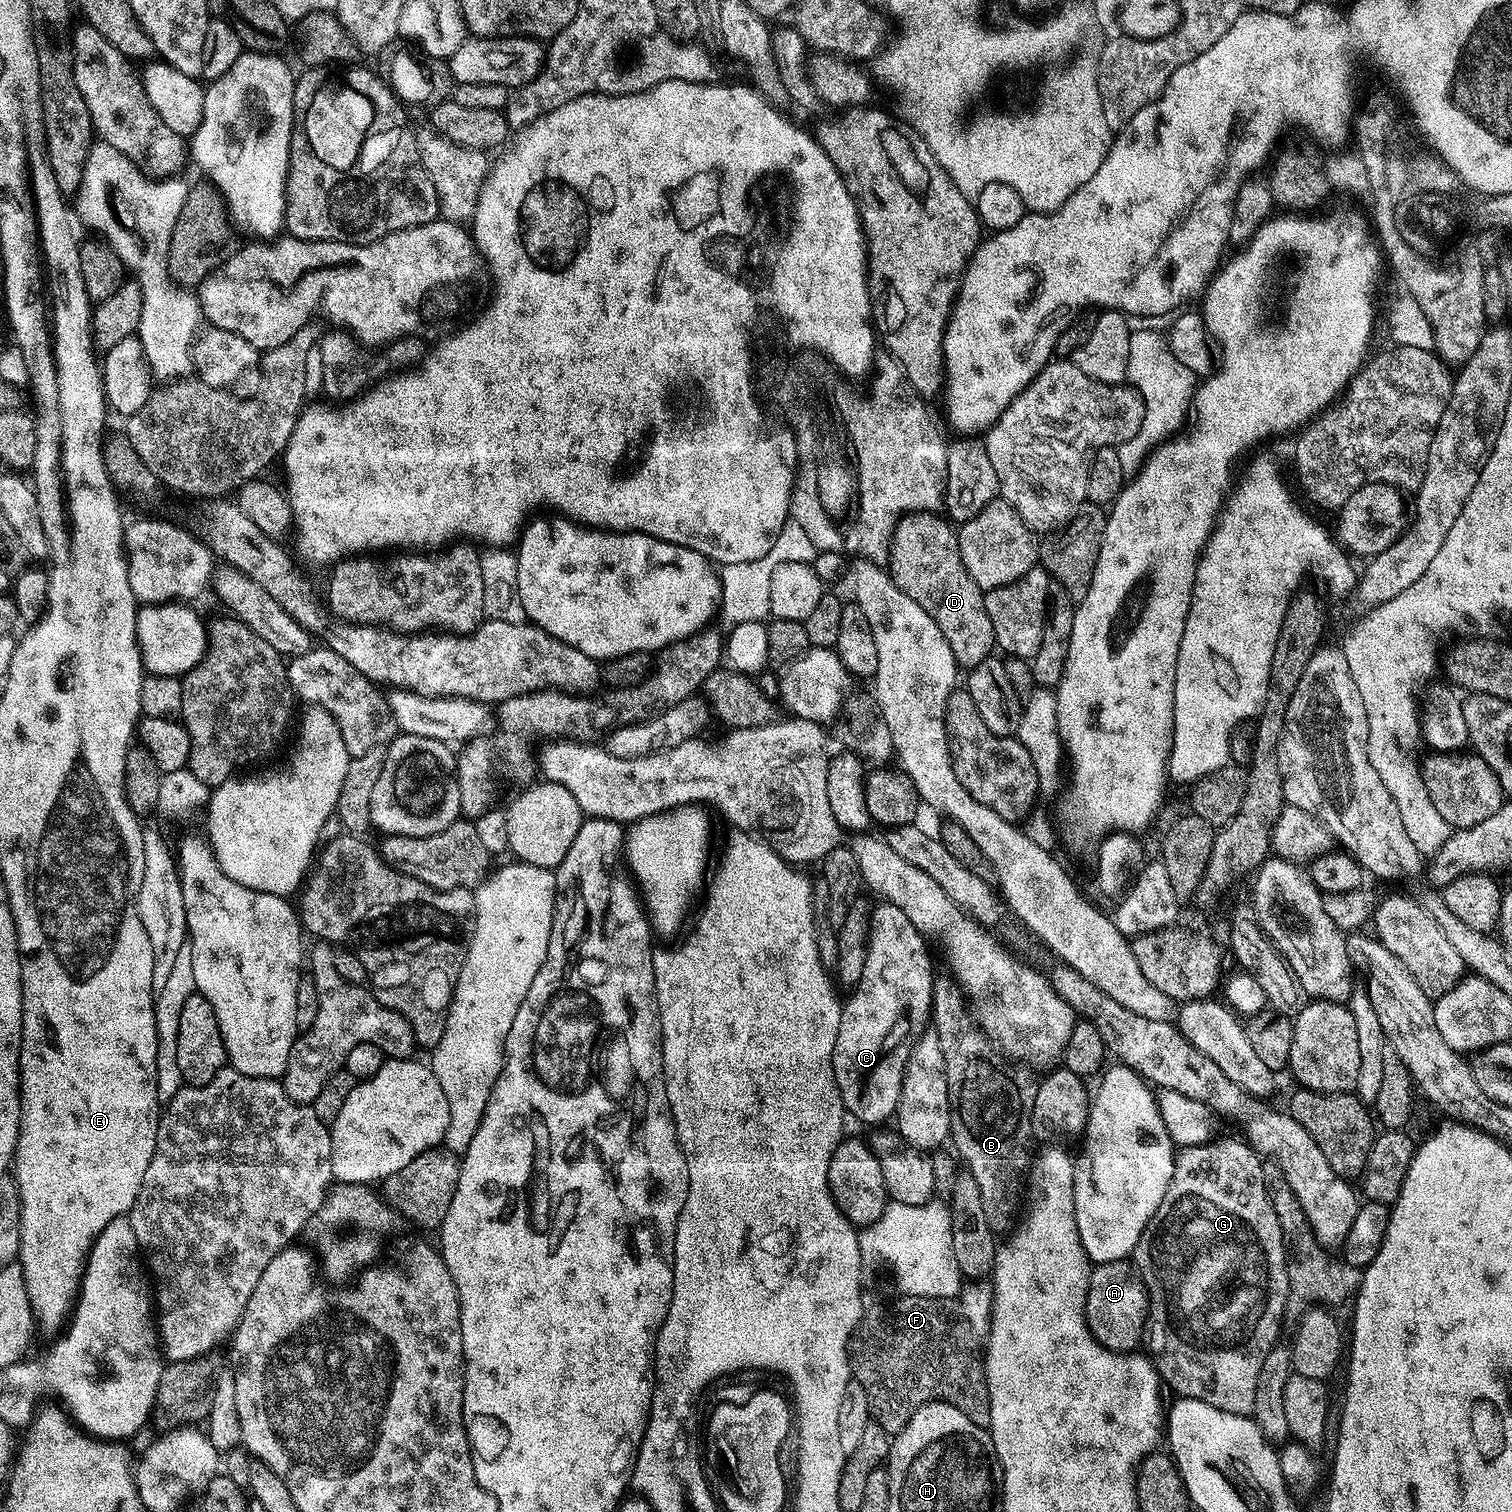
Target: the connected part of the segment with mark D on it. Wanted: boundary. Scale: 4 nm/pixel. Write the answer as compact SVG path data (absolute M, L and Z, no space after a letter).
M910 512L900 518L895 531L890 534L890 575L902 594L914 598L914 602L918 602L918 606L938 622L938 630L942 630L946 642L950 642L957 665L971 670L978 666L978 662L993 655L996 635L994 626L990 626L990 614L986 614L985 589L978 587L974 578L966 574L966 566L962 566L962 554L958 550L957 529L941 516L936 512Z

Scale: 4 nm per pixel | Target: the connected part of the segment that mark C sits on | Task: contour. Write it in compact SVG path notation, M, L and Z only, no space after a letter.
M887 902L877 903L872 909L868 925L868 953L862 978L851 989L849 1000L843 1001L838 1022L838 1038L832 1051L834 1078L838 1082L840 1097L849 1117L857 1116L864 1124L880 1126L883 1120L891 1121L902 1094L902 1078L906 1062L916 1041L924 1035L932 1015L932 985L934 971L928 957L929 945L914 923L898 906Z

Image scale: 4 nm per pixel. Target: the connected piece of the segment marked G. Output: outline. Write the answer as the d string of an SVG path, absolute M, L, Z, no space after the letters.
M1213 1138L1205 1144L1180 1148L1176 1152L1174 1174L1170 1178L1170 1186L1166 1186L1166 1194L1154 1210L1146 1230L1142 1230L1142 1238L1138 1238L1136 1249L1131 1259L1134 1267L1144 1282L1148 1292L1148 1319L1146 1324L1146 1348L1151 1353L1150 1359L1156 1365L1156 1373L1161 1381L1168 1384L1177 1393L1177 1397L1186 1400L1197 1400L1214 1406L1217 1412L1247 1416L1254 1410L1254 1390L1258 1386L1258 1374L1262 1370L1262 1361L1272 1348L1277 1347L1280 1336L1280 1319L1284 1316L1284 1307L1289 1307L1288 1294L1288 1258L1282 1226L1278 1222L1278 1214L1274 1214L1274 1206L1268 1197L1268 1184L1264 1181L1264 1165L1255 1148L1243 1139L1219 1140Z

